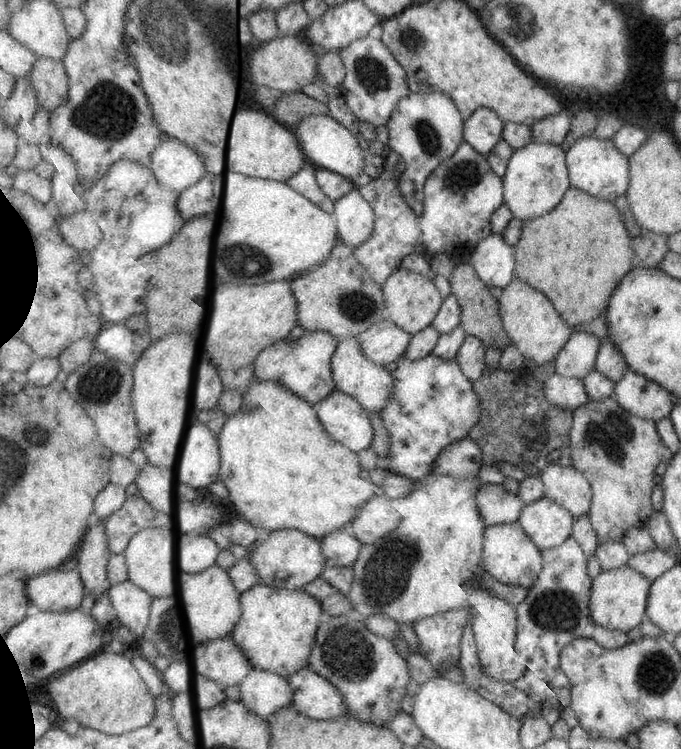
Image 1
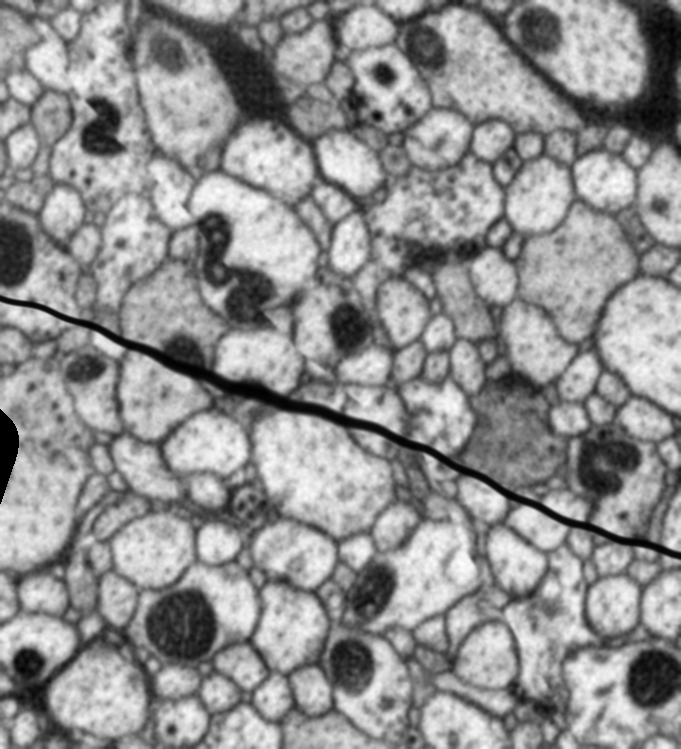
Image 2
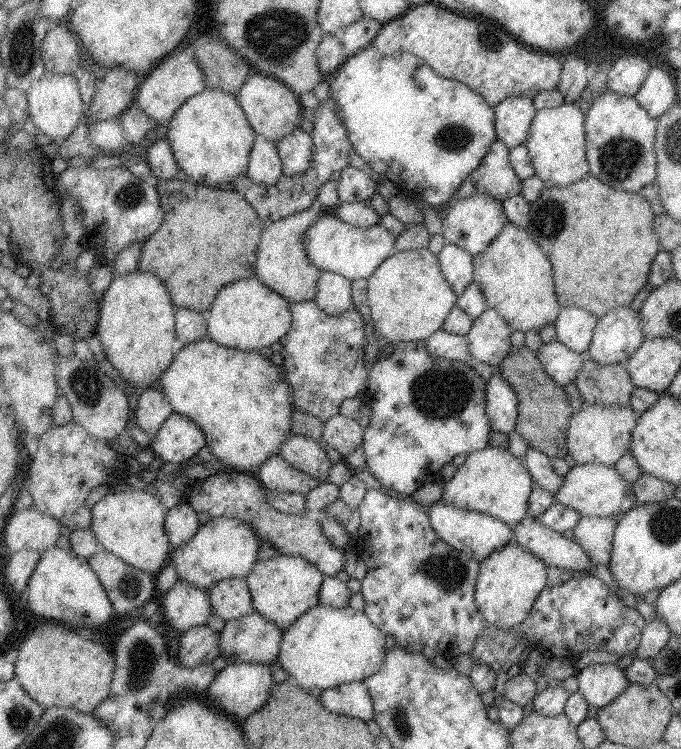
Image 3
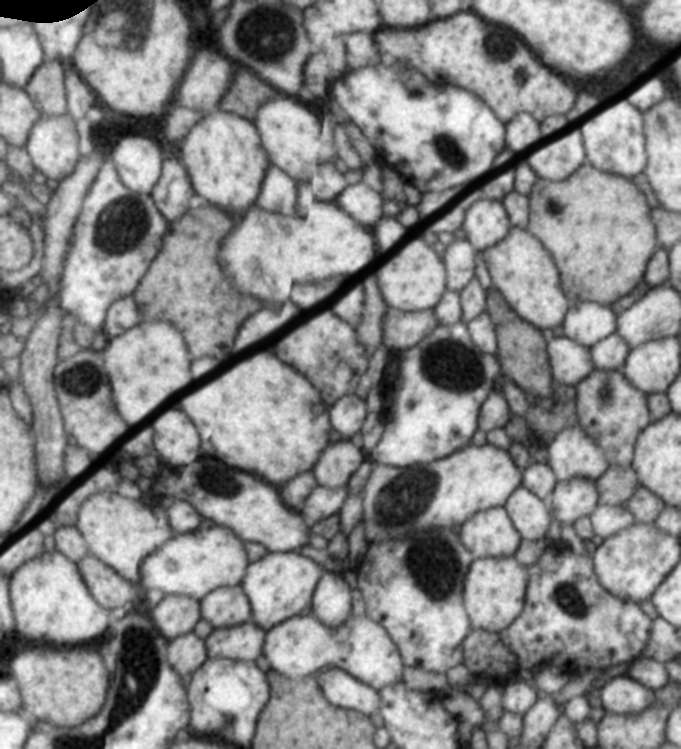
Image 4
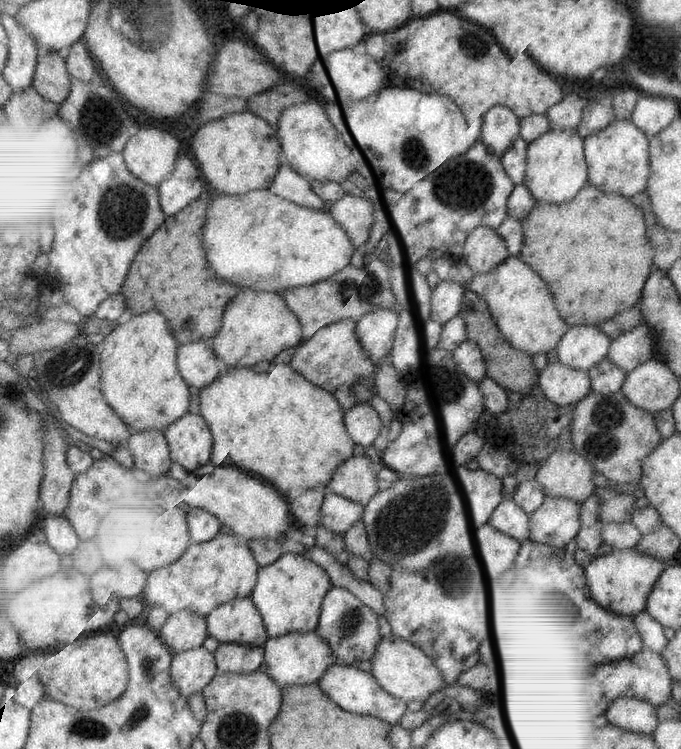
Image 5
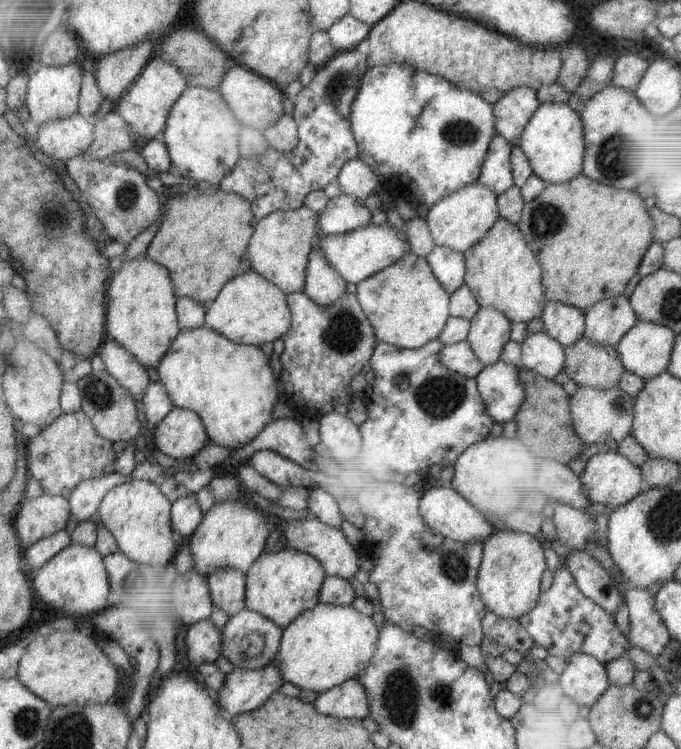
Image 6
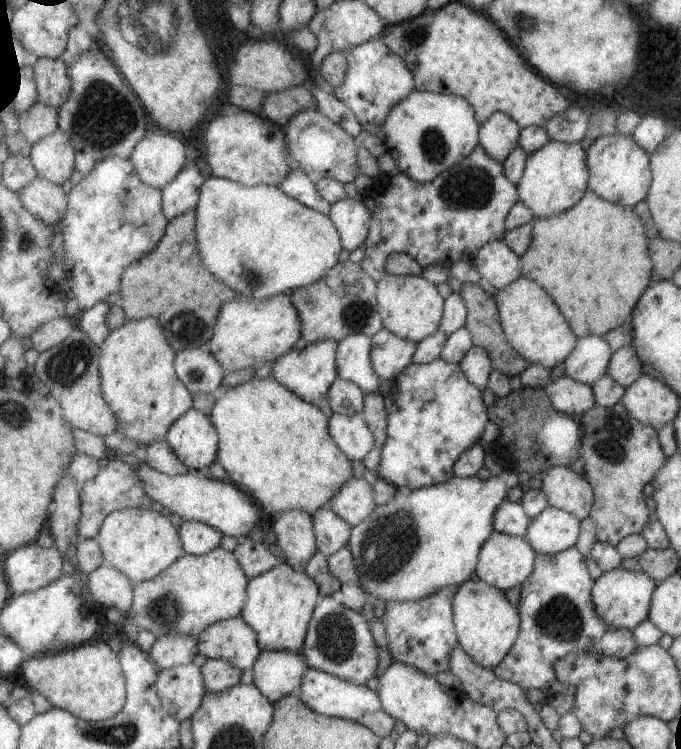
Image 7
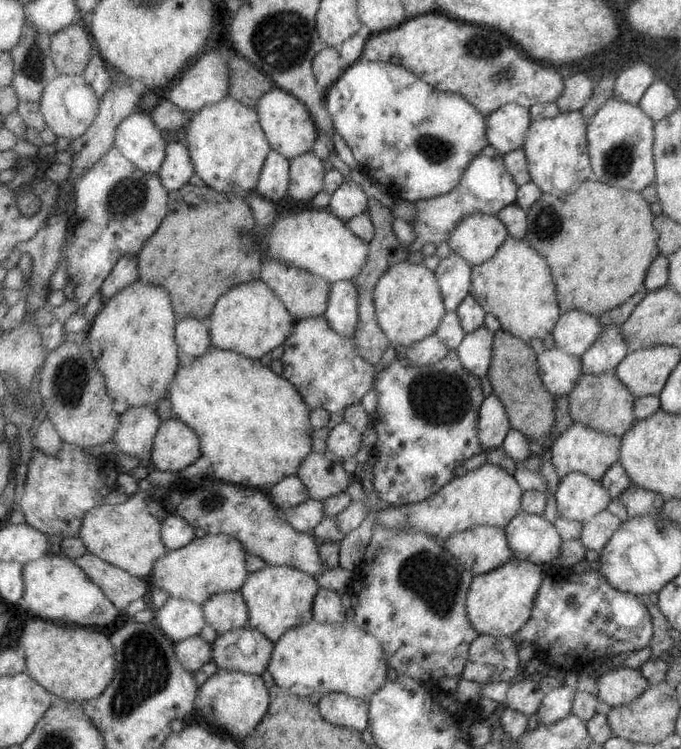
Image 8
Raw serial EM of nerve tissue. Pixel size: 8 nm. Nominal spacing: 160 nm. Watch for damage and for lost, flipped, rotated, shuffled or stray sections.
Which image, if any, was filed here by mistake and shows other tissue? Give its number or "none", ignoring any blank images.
none

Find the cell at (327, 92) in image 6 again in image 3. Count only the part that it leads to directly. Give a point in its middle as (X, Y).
(333, 146)

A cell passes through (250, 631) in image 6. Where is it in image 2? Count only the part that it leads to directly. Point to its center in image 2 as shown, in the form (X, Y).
(221, 695)

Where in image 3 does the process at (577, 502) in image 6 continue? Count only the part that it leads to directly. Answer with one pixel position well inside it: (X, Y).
(540, 467)

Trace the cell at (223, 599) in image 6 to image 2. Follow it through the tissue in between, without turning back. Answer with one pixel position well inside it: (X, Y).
(242, 664)

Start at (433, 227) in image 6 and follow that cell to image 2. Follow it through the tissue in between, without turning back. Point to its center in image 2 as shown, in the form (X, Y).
(494, 278)

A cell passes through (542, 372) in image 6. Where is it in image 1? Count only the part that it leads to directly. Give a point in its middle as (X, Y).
(569, 394)

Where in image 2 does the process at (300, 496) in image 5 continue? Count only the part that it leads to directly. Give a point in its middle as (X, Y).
(287, 551)

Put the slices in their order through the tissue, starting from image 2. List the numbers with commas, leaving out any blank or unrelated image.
2, 1, 7, 5, 4, 8, 3, 6

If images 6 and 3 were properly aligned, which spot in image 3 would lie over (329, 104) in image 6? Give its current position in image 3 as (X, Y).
(334, 105)

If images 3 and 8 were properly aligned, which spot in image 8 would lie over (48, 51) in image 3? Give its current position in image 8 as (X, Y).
(62, 45)

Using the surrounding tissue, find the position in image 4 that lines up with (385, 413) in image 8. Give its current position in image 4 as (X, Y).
(390, 382)

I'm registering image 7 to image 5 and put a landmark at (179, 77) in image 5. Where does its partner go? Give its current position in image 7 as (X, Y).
(178, 72)

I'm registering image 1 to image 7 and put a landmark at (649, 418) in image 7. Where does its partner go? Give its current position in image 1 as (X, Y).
(641, 402)

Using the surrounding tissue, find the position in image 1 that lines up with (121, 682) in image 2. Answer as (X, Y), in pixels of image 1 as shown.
(131, 688)

